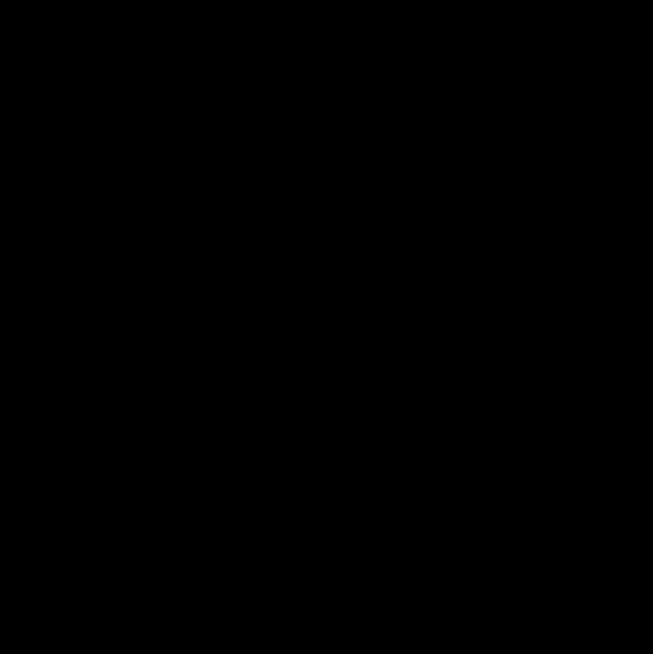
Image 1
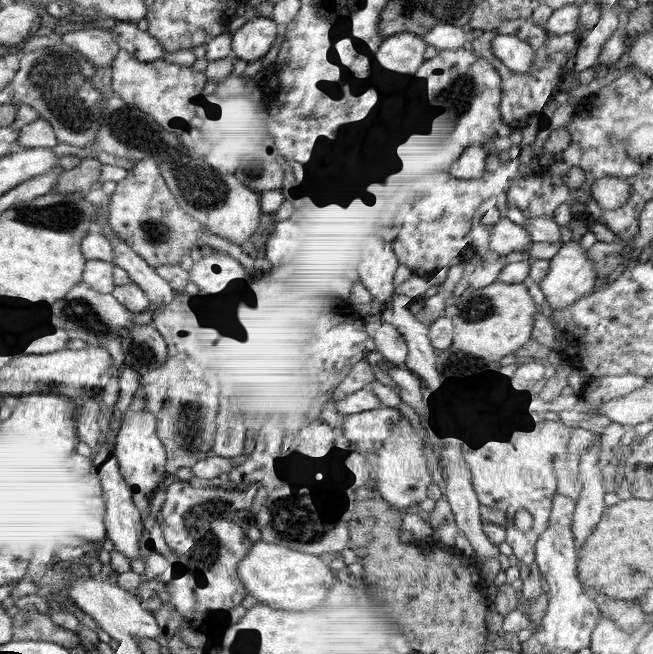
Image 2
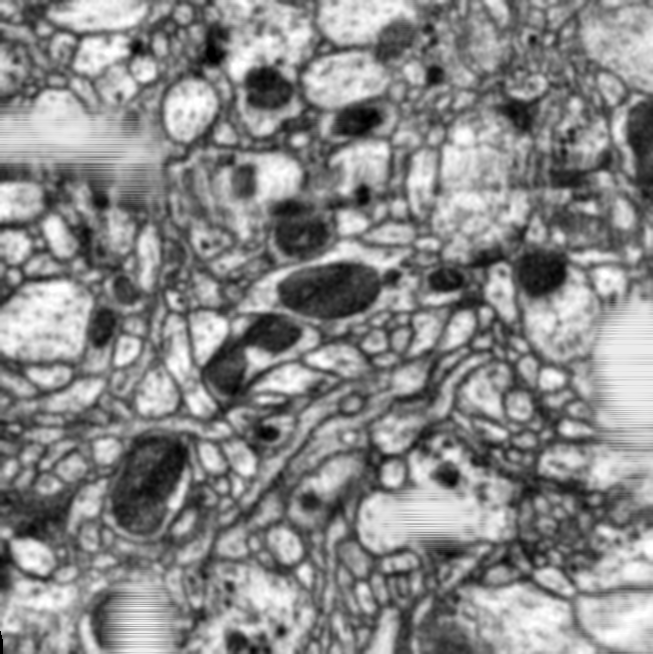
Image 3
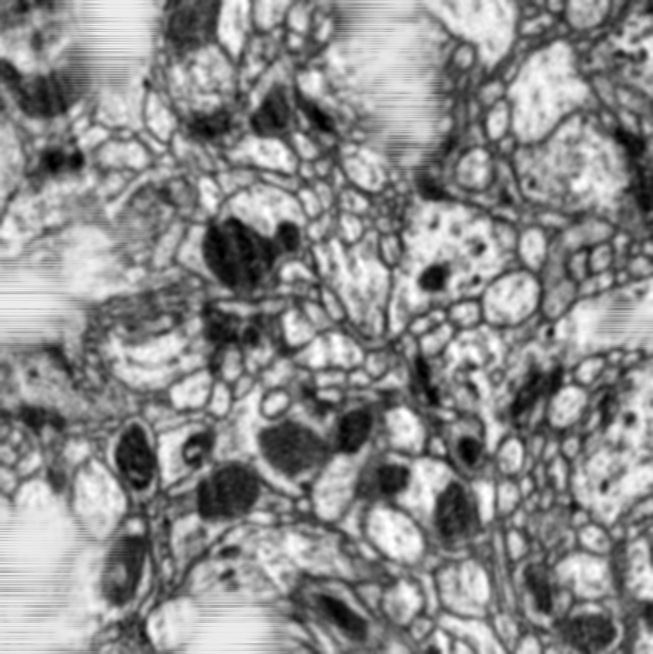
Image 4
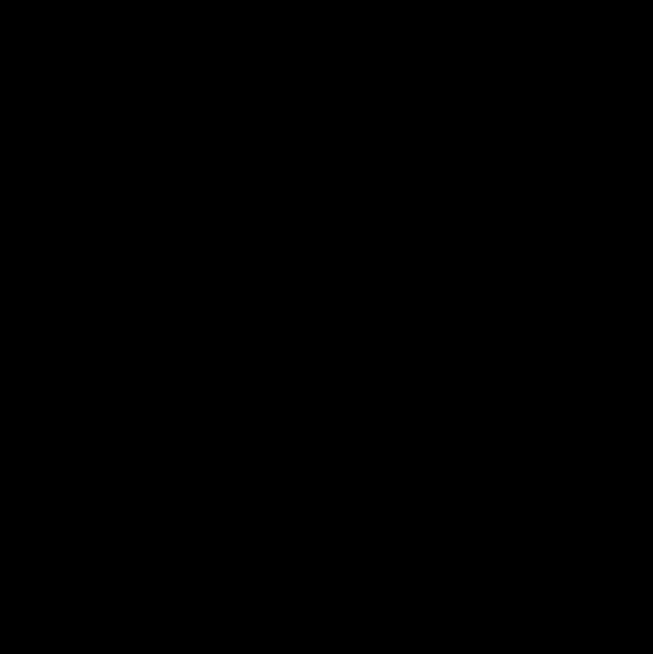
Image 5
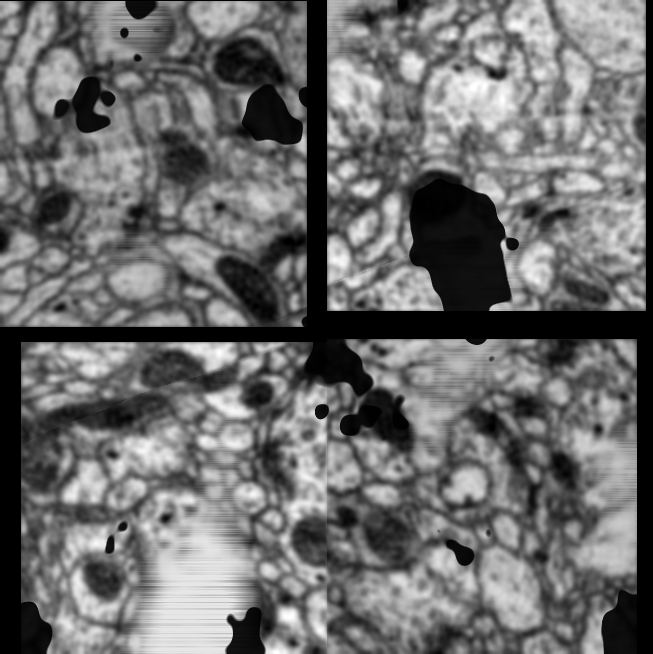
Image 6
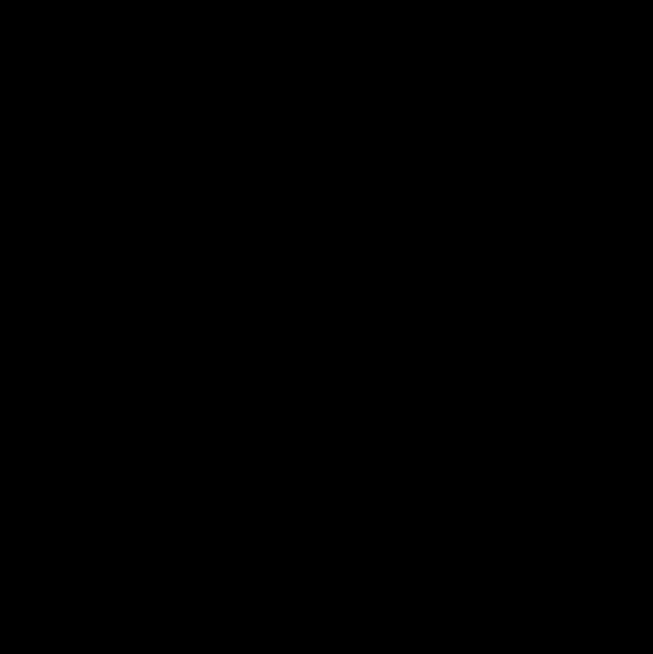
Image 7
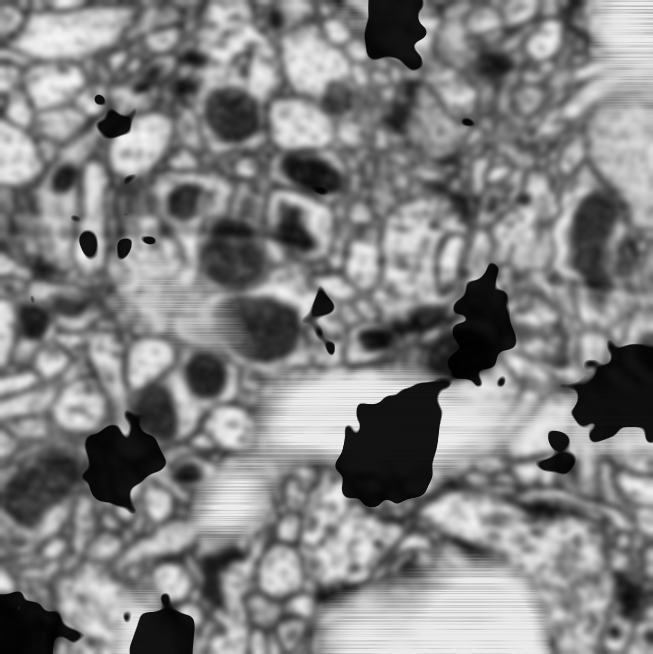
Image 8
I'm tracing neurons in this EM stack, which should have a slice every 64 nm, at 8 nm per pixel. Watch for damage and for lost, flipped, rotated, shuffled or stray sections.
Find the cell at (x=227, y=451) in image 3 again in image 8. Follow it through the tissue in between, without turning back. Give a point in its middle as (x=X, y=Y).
(x=158, y=505)

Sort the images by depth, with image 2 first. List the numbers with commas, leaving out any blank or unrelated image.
2, 6, 4, 8, 3

